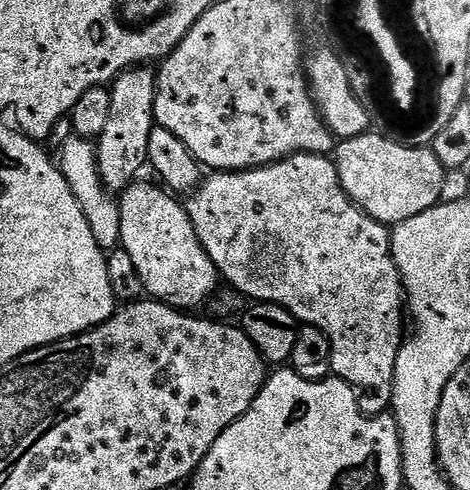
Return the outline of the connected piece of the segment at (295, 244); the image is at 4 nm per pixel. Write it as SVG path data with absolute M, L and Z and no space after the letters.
M292 154L282 162L272 162L270 166L256 166L254 170L236 172L213 172L202 181L196 190L188 195L187 209L189 219L195 228L195 236L199 236L199 244L207 252L207 256L215 264L218 275L225 278L230 287L238 295L245 294L254 303L273 302L285 310L292 312L298 323L319 328L329 337L331 344L331 364L333 374L341 378L348 386L357 391L357 402L361 411L367 415L383 414L390 409L392 400L393 377L395 376L395 360L401 351L402 342L407 338L407 303L405 301L405 285L401 283L399 268L393 259L393 240L390 227L384 222L376 222L367 216L343 192L343 184L339 180L337 163L332 157L324 154Z

